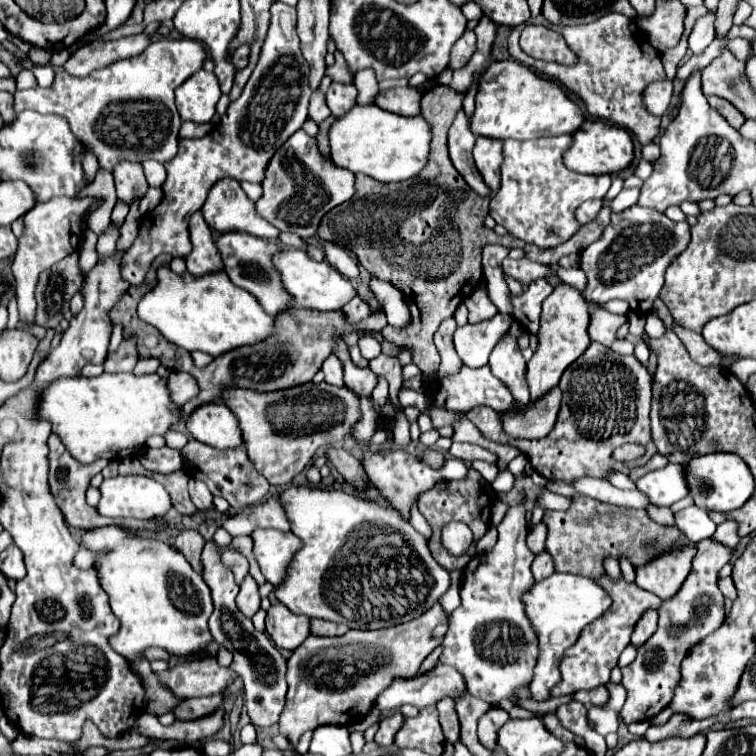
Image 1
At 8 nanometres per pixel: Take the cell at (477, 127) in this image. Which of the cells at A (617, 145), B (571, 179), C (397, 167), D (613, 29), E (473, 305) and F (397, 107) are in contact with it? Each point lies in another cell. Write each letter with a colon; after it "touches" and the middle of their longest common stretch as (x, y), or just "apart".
A: touches (579, 127)
B: touches (536, 138)
C: apart
D: touches (541, 75)
E: apart
F: apart

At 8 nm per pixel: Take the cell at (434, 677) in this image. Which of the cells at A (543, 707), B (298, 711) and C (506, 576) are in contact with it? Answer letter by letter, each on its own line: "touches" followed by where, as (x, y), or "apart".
A: apart
B: touches (390, 684)
C: touches (458, 673)

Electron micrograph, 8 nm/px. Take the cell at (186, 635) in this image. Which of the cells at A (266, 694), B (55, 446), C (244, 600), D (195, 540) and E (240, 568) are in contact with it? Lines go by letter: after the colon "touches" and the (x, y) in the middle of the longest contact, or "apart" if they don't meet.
A: touches (212, 605)
B: touches (98, 528)
C: apart
D: touches (187, 560)
E: apart

